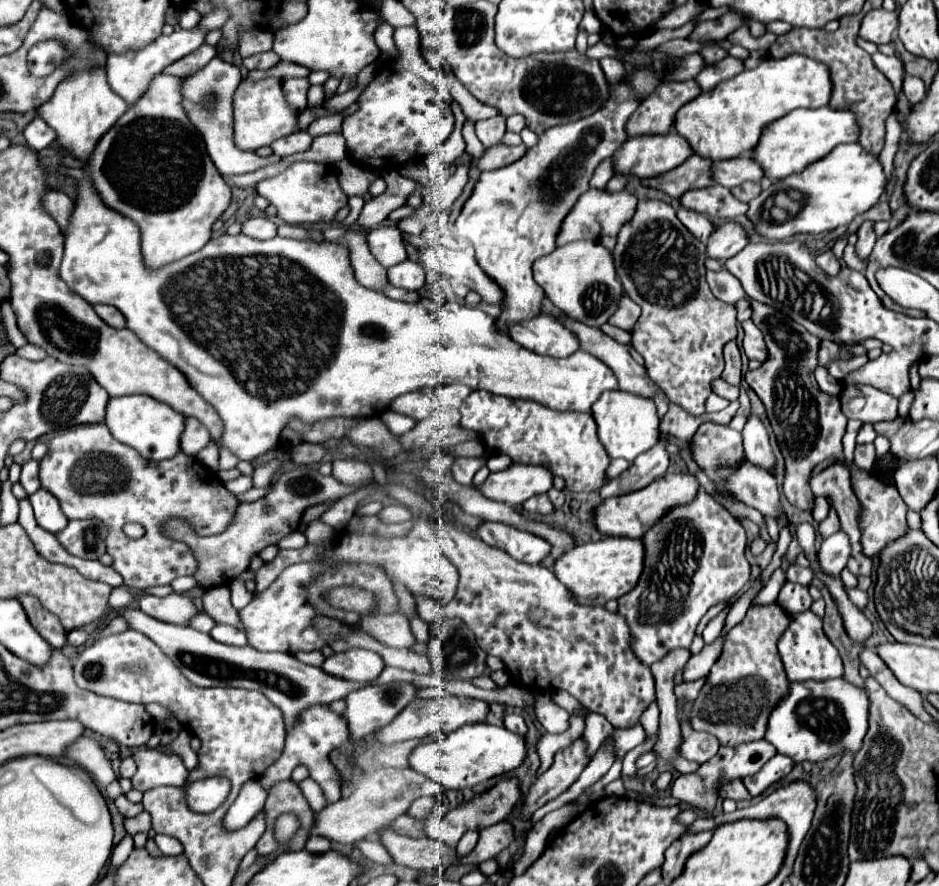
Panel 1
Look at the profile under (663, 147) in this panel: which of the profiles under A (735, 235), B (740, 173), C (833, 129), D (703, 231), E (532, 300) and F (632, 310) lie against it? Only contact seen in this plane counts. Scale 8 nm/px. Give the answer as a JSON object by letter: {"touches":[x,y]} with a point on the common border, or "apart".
{"A":"apart","B":"apart","C":"apart","D":"apart","E":{"touches":[621,146]},"F":"apart"}

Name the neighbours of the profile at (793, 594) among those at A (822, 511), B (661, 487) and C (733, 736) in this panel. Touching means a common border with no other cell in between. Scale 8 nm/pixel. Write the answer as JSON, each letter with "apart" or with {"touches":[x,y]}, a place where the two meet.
{"A":"apart","B":"apart","C":{"touches":[782,607]}}

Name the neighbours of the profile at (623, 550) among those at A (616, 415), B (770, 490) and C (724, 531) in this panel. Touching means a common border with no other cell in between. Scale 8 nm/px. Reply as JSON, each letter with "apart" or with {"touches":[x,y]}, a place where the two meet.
{"A":"apart","B":"apart","C":{"touches":[641,572]}}

